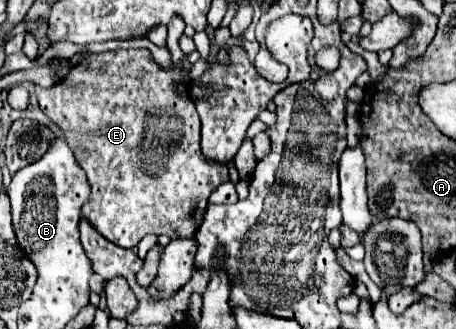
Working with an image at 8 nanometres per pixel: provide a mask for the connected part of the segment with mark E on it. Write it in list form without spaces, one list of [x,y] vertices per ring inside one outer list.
[[[172,17],[168,25],[168,51],[172,69],[166,71],[158,65],[150,49],[128,49],[96,53],[82,63],[74,65],[70,75],[58,81],[52,89],[36,87],[40,109],[62,129],[66,143],[76,155],[78,165],[84,169],[90,183],[90,197],[82,205],[82,215],[118,247],[134,249],[146,235],[168,235],[170,239],[190,239],[202,225],[210,193],[228,177],[226,165],[208,161],[200,151],[200,117],[194,103],[178,91],[186,77],[197,79],[208,69],[206,61],[196,61],[190,71],[184,71],[178,39],[184,33],[184,21]]]

